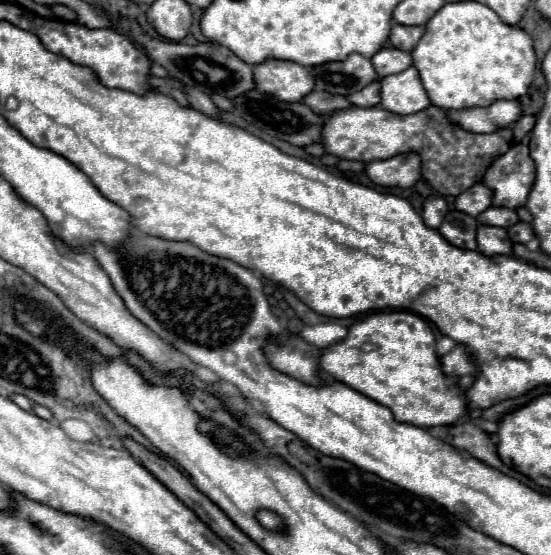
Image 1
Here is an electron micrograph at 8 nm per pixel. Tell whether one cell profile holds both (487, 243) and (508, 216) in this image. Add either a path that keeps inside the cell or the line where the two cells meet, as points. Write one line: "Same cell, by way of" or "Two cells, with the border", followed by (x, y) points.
Two cells, with the border (479, 225), (507, 229)

